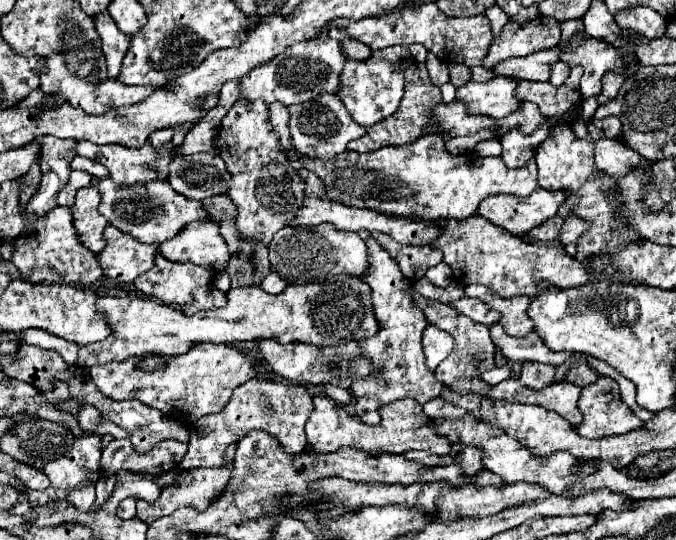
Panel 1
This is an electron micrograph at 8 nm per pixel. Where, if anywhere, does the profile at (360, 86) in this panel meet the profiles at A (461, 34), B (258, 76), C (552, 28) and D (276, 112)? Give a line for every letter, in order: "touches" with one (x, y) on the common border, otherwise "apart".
A: touches (389, 46)
B: touches (340, 76)
C: apart
D: apart

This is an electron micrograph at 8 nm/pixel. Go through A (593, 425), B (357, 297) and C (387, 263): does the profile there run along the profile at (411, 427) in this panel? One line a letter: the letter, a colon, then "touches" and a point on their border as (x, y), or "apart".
A: apart
B: apart
C: touches (384, 405)

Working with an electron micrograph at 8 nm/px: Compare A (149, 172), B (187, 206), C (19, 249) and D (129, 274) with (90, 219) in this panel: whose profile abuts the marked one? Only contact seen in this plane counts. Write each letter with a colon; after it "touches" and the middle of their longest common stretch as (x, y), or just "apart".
A: apart
B: touches (98, 205)
C: touches (77, 234)
D: touches (103, 239)

